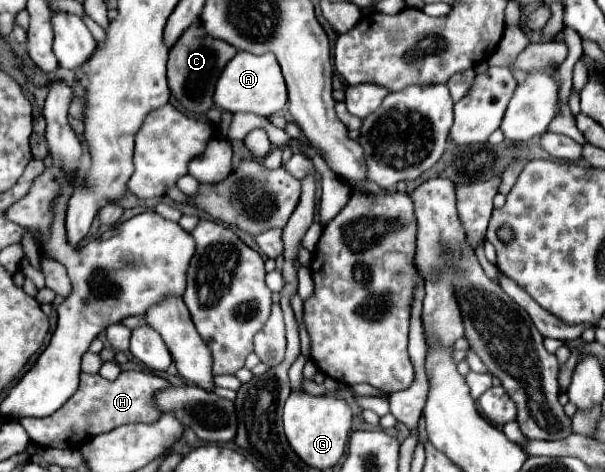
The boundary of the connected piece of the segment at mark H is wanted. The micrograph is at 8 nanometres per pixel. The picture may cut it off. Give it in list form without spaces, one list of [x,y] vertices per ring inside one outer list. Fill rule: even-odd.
[[[123,371],[115,381],[107,381],[101,375],[81,373],[81,385],[77,393],[53,415],[45,418],[24,417],[19,420],[29,439],[41,447],[79,449],[87,439],[119,427],[119,423],[153,423],[159,419],[159,409],[153,407],[153,395],[157,389],[165,389],[169,383],[153,373]]]

